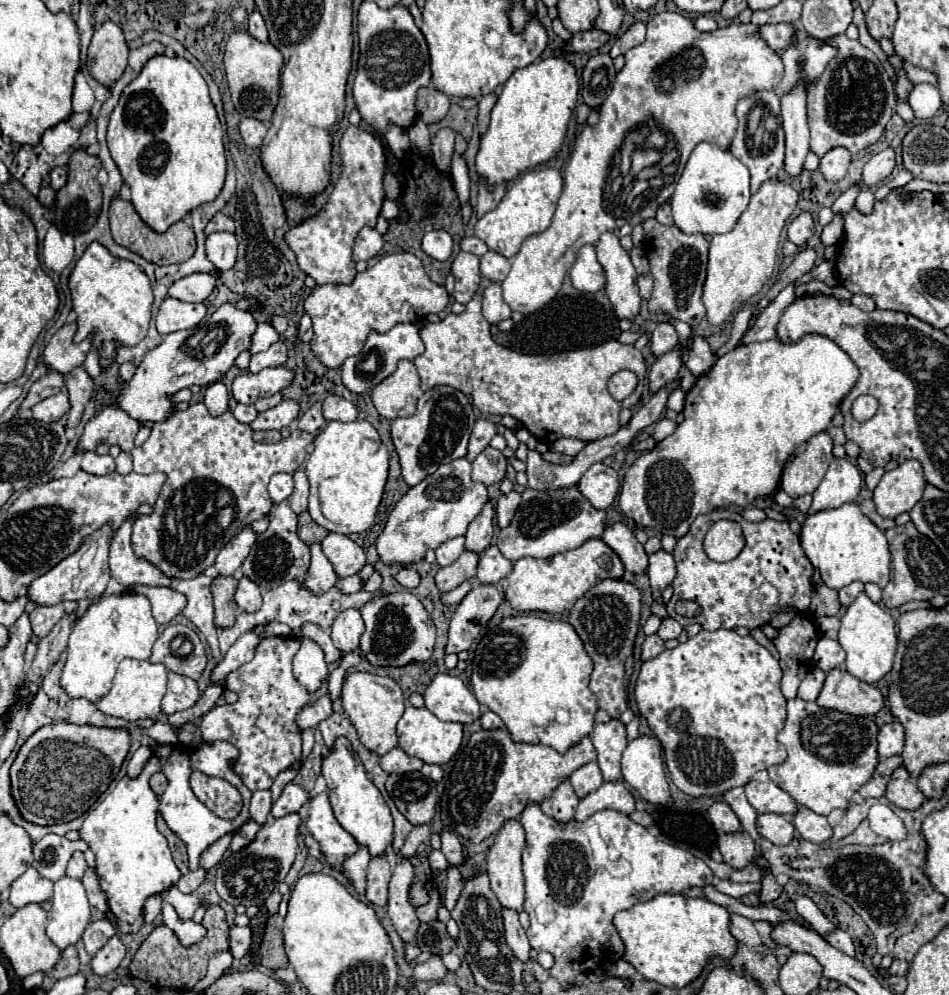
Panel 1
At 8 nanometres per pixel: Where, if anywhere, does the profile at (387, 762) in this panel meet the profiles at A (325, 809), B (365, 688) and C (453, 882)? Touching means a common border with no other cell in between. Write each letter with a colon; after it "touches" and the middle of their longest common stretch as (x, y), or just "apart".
A: apart
B: touches (388, 751)
C: apart

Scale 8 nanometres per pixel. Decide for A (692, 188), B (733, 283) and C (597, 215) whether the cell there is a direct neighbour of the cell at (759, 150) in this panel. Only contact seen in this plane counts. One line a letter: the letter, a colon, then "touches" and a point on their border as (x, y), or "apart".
A: touches (744, 166)
B: touches (762, 183)
C: touches (736, 115)

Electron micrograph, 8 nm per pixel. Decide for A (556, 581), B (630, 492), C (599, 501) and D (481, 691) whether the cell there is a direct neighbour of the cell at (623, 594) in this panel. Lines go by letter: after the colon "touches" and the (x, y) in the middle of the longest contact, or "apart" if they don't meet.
A: touches (591, 588)
B: apart
C: apart
D: touches (590, 658)

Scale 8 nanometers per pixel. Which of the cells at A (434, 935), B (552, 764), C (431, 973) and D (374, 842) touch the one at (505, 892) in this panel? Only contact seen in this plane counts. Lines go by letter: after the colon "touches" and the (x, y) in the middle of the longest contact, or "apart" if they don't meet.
A: apart
B: touches (503, 822)
C: apart
D: apart

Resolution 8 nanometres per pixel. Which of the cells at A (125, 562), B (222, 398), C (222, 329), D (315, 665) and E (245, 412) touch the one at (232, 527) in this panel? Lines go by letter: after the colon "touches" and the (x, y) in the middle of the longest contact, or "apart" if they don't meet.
A: touches (145, 558)
B: touches (210, 413)
C: touches (166, 419)
D: apart
E: touches (238, 420)

